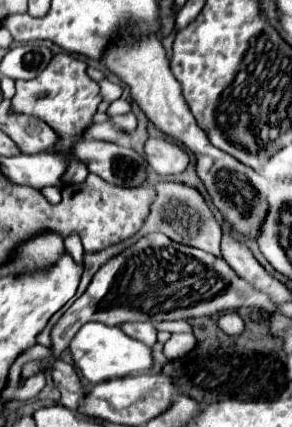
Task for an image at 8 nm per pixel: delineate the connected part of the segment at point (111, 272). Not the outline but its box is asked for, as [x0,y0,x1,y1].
[21,233,275,409]

